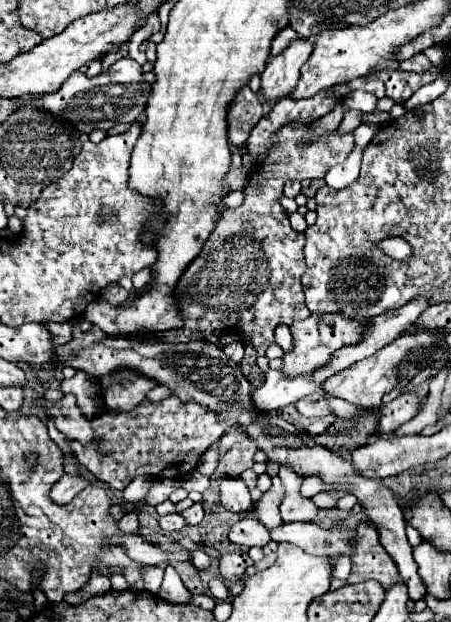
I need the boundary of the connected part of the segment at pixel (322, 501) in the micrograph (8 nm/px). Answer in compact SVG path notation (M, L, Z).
M318 494L318 496L312 498L312 502L314 502L318 508L336 508L338 496L334 496L334 494Z

